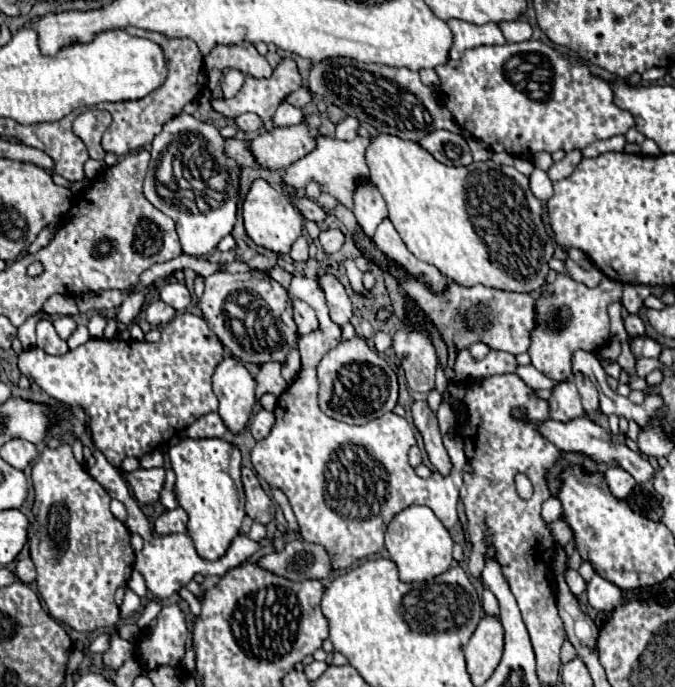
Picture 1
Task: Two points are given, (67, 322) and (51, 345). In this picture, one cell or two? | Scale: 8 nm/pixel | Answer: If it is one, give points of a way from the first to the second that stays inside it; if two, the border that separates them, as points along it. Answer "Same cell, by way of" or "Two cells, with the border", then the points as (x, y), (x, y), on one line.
Two cells, with the border (52, 321), (53, 325), (55, 326), (55, 331), (57, 332), (57, 335), (59, 335), (59, 337), (63, 339), (63, 341), (67, 342)

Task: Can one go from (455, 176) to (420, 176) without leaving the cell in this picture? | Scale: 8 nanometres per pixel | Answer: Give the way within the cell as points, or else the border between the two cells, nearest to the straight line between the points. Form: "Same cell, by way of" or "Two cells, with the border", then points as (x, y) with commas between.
Same cell, by way of (452, 177)

